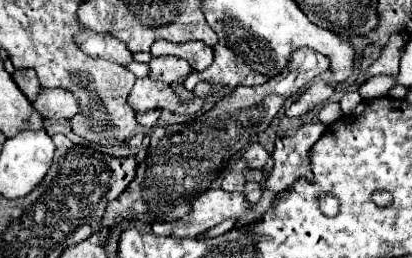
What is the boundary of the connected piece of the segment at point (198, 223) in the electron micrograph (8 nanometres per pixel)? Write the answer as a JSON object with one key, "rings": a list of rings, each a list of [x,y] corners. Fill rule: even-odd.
{"rings":[[[209,189],[205,195],[199,195],[193,201],[193,211],[189,211],[189,219],[179,219],[177,223],[155,223],[153,233],[181,237],[179,231],[185,227],[185,233],[189,231],[189,237],[197,237],[225,219],[243,219],[247,213],[251,213],[251,209],[253,207],[247,205],[243,193]]]}

